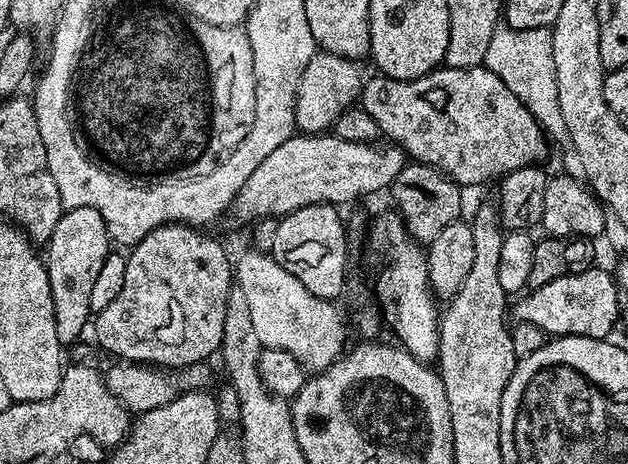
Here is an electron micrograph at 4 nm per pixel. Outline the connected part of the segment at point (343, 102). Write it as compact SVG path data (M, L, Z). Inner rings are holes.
M318 50L312 55L310 62L306 62L306 70L302 70L302 78L296 91L295 127L301 133L327 133L338 117L359 101L366 79L365 73L360 73L360 67L355 60L347 60L338 54L323 50Z

